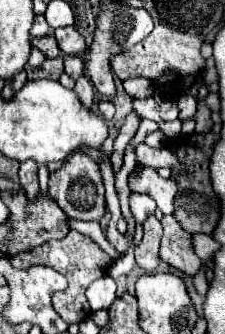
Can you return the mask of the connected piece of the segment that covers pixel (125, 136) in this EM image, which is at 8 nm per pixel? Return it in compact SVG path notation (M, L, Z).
M132 110L132 112L126 116L126 120L124 120L124 124L122 124L122 128L120 128L120 134L118 134L116 142L114 142L114 152L112 152L112 156L110 156L110 160L112 160L112 164L114 164L114 172L120 170L124 150L126 150L128 142L134 138L140 120L142 120L142 118L140 118L134 110Z

